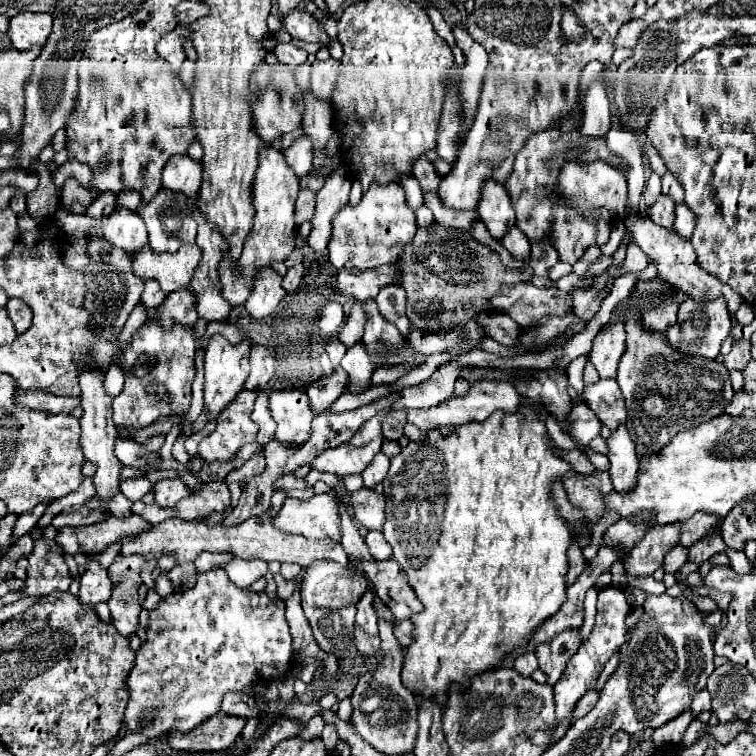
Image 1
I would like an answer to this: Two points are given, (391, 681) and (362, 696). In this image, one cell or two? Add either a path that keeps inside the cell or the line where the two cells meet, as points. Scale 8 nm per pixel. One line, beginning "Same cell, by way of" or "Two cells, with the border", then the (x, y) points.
Same cell, by way of (376, 691)

